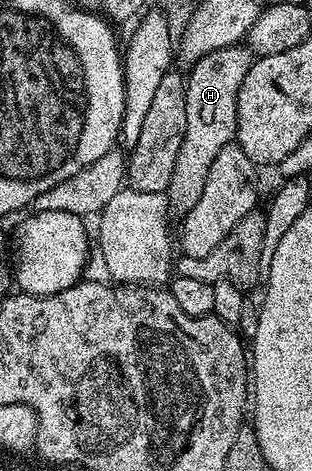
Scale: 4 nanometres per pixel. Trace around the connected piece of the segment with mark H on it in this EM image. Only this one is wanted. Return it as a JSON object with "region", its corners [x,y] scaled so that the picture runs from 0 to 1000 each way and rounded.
{"region":[[[788,93],[692,102],[692,110],[667,110],[606,142],[609,157],[596,168],[596,227],[603,229],[603,263],[590,272],[590,297],[577,306],[577,331],[564,331],[564,357],[551,357],[551,382],[538,406],[542,452],[590,459],[615,450],[628,425],[641,425],[641,408],[654,408],[654,389],[667,382],[667,357],[679,357],[679,340],[734,301],[753,299],[763,285],[763,197],[782,178],[782,161],[795,161],[795,144],[811,136],[817,117],[801,113]]]}

